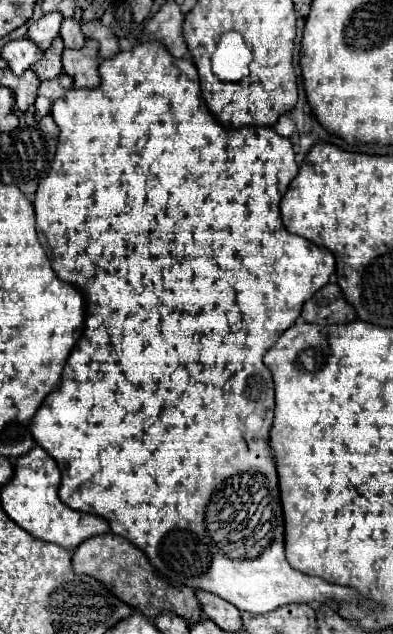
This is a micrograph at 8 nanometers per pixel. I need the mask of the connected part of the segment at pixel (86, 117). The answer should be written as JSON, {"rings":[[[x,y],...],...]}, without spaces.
{"rings":[[[143,42],[133,46],[133,50],[129,52],[119,52],[117,56],[113,56],[111,60],[103,60],[99,66],[99,74],[101,74],[101,86],[95,90],[67,90],[67,94],[63,94],[51,110],[51,116],[55,120],[55,124],[59,126],[61,134],[59,134],[59,144],[57,144],[57,154],[55,154],[55,162],[51,166],[49,176],[39,182],[37,194],[33,202],[36,218],[36,231],[40,244],[51,258],[51,268],[55,270],[57,278],[73,284],[75,288],[79,288],[85,296],[85,330],[81,340],[77,342],[77,346],[73,348],[73,352],[67,358],[65,370],[63,370],[63,378],[61,378],[61,386],[49,396],[45,398],[43,406],[39,408],[39,412],[33,416],[29,430],[33,434],[33,438],[37,440],[37,444],[49,452],[49,456],[55,458],[57,466],[61,472],[61,483],[58,490],[59,498],[65,506],[79,510],[79,512],[87,512],[87,514],[97,514],[101,518],[105,518],[111,524],[111,532],[123,538],[129,538],[129,542],[133,542],[135,546],[139,546],[149,562],[153,564],[155,570],[159,570],[167,580],[175,582],[175,584],[185,584],[193,590],[207,590],[211,594],[221,596],[223,600],[231,602],[233,606],[237,606],[239,610],[247,610],[253,614],[265,614],[275,610],[277,606],[285,606],[285,604],[305,604],[305,602],[345,602],[345,600],[359,600],[363,602],[363,598],[357,596],[357,592],[353,592],[351,588],[345,586],[337,586],[337,584],[329,584],[323,578],[313,578],[307,576],[295,568],[289,566],[287,558],[285,558],[285,526],[283,526],[283,510],[281,510],[281,500],[279,500],[279,484],[277,484],[277,470],[275,470],[275,462],[271,456],[271,448],[269,448],[269,430],[273,424],[273,406],[275,406],[275,398],[273,398],[273,380],[271,380],[271,372],[267,370],[267,366],[263,364],[263,354],[269,350],[269,346],[273,346],[277,342],[277,338],[295,324],[295,320],[301,314],[303,304],[321,288],[329,282],[331,274],[335,272],[335,258],[333,254],[329,254],[329,250],[321,250],[321,246],[313,246],[313,242],[289,234],[281,222],[281,214],[279,214],[279,202],[285,194],[285,190],[289,188],[291,180],[297,176],[297,162],[295,162],[295,152],[293,146],[289,142],[289,138],[279,136],[273,128],[261,126],[261,128],[241,128],[241,130],[231,130],[229,138],[227,132],[223,130],[223,126],[213,118],[213,114],[209,114],[203,98],[201,98],[201,88],[199,88],[199,76],[197,76],[197,68],[193,66],[193,62],[189,58],[173,58],[165,46],[161,46],[161,42]]]}

